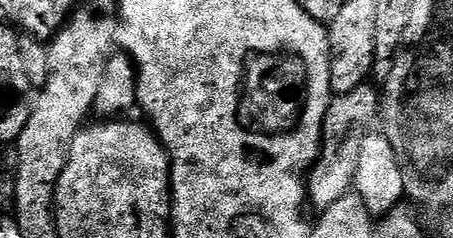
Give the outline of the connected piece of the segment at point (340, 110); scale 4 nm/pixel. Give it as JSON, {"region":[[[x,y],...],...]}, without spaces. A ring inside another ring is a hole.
{"region":[[[369,86],[352,90],[343,96],[335,95],[331,99],[326,116],[322,119],[322,142],[316,153],[316,159],[304,180],[304,192],[318,210],[326,208],[333,200],[339,200],[352,186],[355,157],[346,149],[346,143],[353,138],[354,132],[361,133],[370,119],[375,119],[380,108],[379,93],[374,93]]]}

